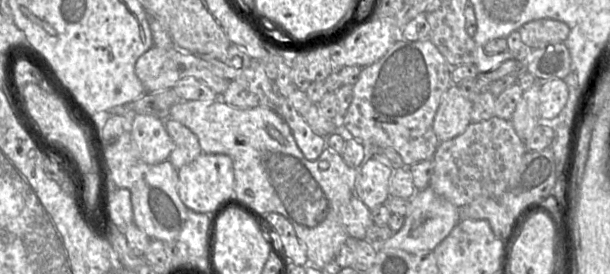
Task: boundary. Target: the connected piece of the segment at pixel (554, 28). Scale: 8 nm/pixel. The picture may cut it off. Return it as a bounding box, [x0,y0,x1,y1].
[518,19,570,48]

